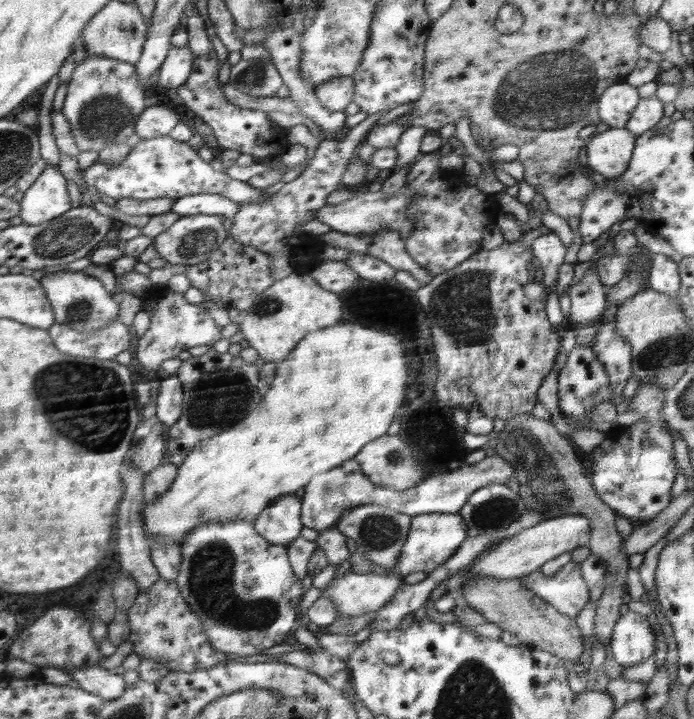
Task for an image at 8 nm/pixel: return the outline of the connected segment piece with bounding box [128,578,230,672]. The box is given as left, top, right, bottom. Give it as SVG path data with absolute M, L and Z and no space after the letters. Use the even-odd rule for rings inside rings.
M161 578L153 588L140 593L128 613L132 624L130 641L133 643L133 652L141 658L158 660L171 671L182 672L223 665L230 658L229 653L212 647L200 617L192 612L192 605L184 597L177 582Z

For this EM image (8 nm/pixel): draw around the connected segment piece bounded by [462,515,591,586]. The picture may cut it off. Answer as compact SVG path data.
M568 515L546 519L536 526L510 536L510 538L504 538L494 550L490 550L486 556L482 556L474 564L474 568L470 570L468 578L462 582L462 585L465 586L466 581L472 579L474 575L500 577L501 579L530 575L531 572L538 571L548 560L555 559L556 556L563 555L564 552L572 552L575 548L587 546L590 540L591 524L586 516Z

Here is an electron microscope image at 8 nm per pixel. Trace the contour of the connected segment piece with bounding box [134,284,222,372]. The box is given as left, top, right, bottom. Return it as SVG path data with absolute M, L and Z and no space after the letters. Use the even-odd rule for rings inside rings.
M156 285L146 296L147 300L153 302L149 307L143 306L144 311L152 314L152 322L148 332L137 342L134 352L141 364L148 371L161 372L161 366L170 360L178 358L184 351L201 345L214 345L216 340L222 338L222 328L210 318L202 306L190 304L182 293L175 293L167 288L166 285Z

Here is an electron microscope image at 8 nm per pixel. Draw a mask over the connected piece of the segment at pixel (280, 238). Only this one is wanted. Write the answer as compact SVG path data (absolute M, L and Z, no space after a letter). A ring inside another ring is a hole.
M386 113L369 115L364 121L348 129L343 139L326 138L321 141L302 173L295 180L287 182L268 202L238 204L240 208L232 218L232 228L226 232L226 238L234 237L242 244L252 244L270 256L288 256L296 272L309 272L314 266L322 263L318 255L326 244L319 236L300 232L299 226L314 219L312 215L316 210L326 206L328 195L338 189L340 178L344 178L344 171L348 168L348 161L354 158L354 148L359 148L364 143L366 135L376 126L383 114Z

